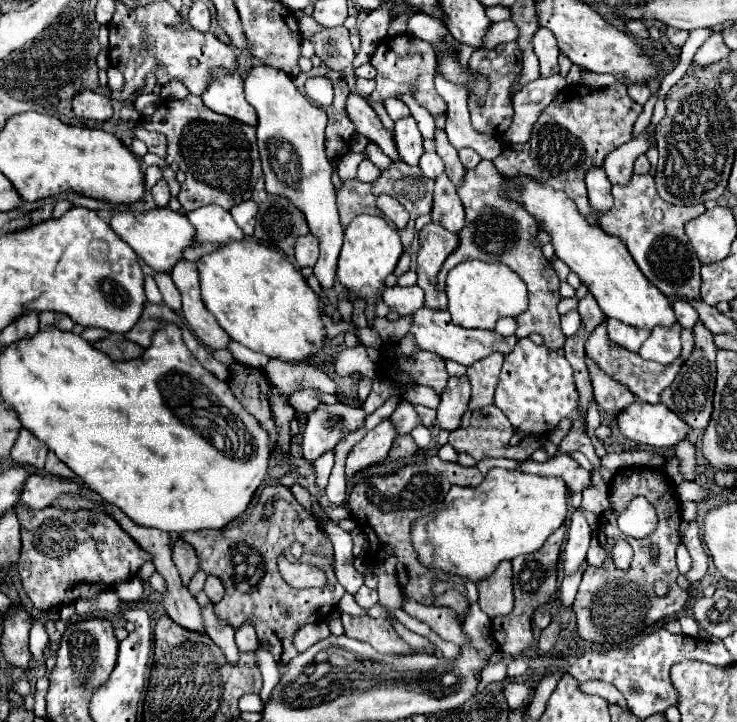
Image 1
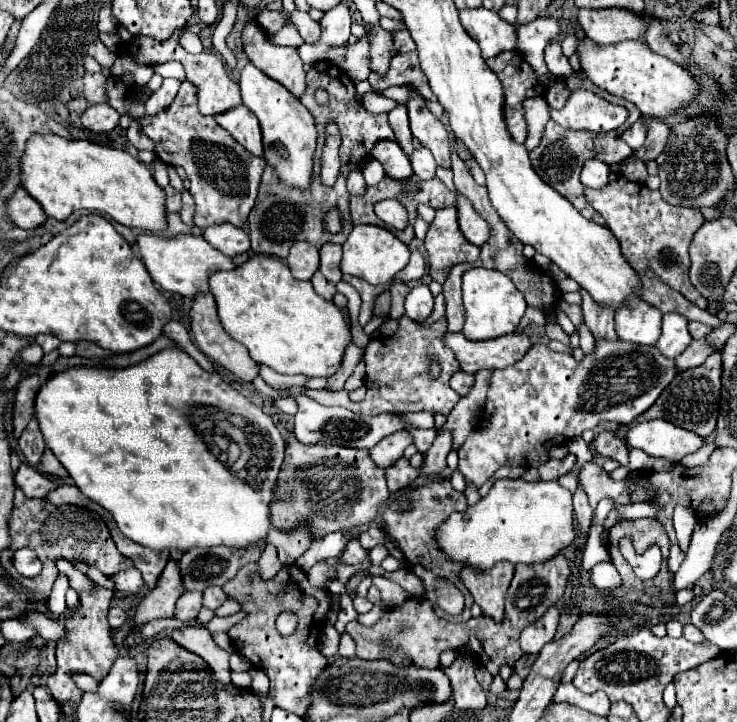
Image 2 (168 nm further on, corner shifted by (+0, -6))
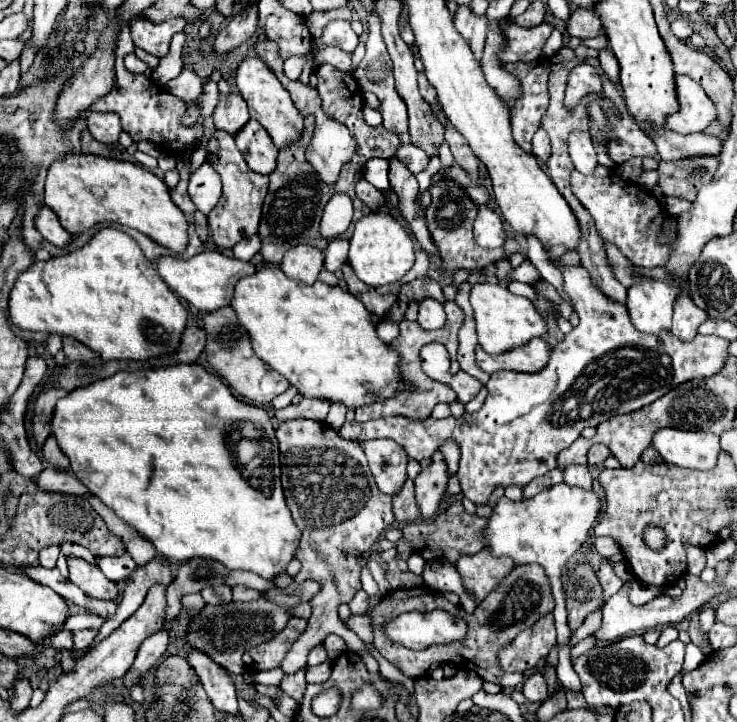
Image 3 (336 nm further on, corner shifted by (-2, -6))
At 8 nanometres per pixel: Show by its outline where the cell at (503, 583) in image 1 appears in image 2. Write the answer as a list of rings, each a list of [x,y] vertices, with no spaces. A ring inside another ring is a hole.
[[[498,562],[494,568],[478,574],[470,568],[464,568],[460,580],[472,592],[476,604],[482,608],[484,614],[500,620],[504,616],[504,598],[514,576],[514,564]]]

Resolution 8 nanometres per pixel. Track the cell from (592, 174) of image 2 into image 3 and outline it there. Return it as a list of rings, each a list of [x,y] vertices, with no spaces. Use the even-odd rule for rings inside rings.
[[[572,132],[568,136],[568,154],[576,170],[580,170],[582,174],[594,172],[598,160],[596,160],[596,152],[588,132]]]

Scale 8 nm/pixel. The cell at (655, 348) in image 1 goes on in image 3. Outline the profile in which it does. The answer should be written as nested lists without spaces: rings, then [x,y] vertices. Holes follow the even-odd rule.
[[[680,292],[674,302],[674,320],[672,320],[672,334],[680,340],[690,340],[696,336],[698,326],[708,318],[708,314],[698,308],[688,292]]]

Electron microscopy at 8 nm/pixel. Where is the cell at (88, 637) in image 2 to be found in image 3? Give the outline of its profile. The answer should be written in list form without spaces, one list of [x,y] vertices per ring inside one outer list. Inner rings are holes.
[[[68,556],[68,572],[70,582],[74,582],[80,590],[84,590],[88,596],[98,600],[114,600],[118,596],[118,588],[114,582],[110,582],[102,570],[82,558]]]

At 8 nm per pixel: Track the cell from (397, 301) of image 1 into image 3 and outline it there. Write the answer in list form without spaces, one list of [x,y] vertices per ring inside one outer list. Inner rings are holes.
[[[426,298],[420,302],[420,312],[418,312],[418,324],[424,330],[438,330],[442,328],[446,322],[444,316],[444,308],[438,306],[438,302],[434,302],[432,298]]]

